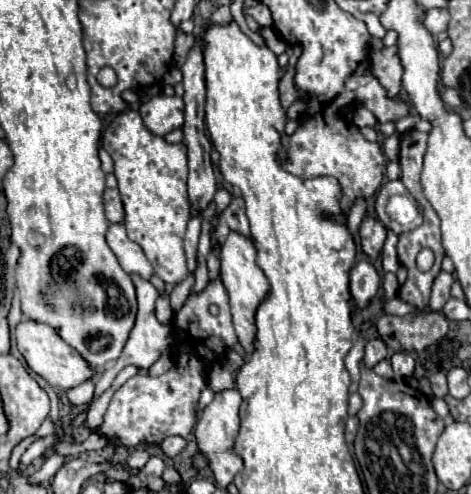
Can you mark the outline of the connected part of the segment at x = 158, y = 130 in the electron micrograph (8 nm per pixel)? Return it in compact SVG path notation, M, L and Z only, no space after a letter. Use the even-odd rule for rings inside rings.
M154 96L150 102L140 106L146 128L158 136L182 128L184 124L184 102L180 96Z

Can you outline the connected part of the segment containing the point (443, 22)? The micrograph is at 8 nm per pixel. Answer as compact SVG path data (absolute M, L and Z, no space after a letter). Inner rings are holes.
M434 8L434 10L428 10L426 12L426 20L424 20L424 24L426 24L426 28L434 34L434 36L438 36L440 32L444 32L446 30L446 26L448 26L448 22L450 22L450 14L448 14L448 10L446 8Z

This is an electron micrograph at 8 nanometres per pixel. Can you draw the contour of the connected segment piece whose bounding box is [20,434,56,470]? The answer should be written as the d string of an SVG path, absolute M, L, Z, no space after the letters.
M50 434L50 436L44 436L44 438L32 442L32 444L26 448L26 452L20 456L20 470L26 470L36 458L40 458L40 456L44 454L44 450L54 444L54 440L56 440L56 434Z

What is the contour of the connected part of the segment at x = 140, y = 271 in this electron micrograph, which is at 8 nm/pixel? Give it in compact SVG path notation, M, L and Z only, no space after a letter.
M110 224L106 240L108 240L108 246L114 250L114 254L120 262L120 266L124 268L124 272L138 274L140 278L150 280L150 276L154 274L154 268L148 262L142 248L128 238L126 228L122 224Z

